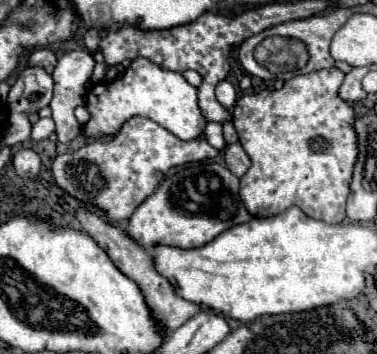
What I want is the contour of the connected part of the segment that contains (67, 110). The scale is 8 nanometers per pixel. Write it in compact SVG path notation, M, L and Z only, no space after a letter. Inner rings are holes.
M69 51L65 53L59 61L57 61L57 67L53 71L53 83L55 83L55 89L53 89L53 99L49 103L51 111L53 111L53 121L55 121L55 133L59 137L61 143L69 143L71 139L79 137L83 125L75 119L73 111L75 107L81 107L85 105L85 95L87 95L87 81L93 73L93 67L95 67L95 59L91 57L91 53L87 51Z

